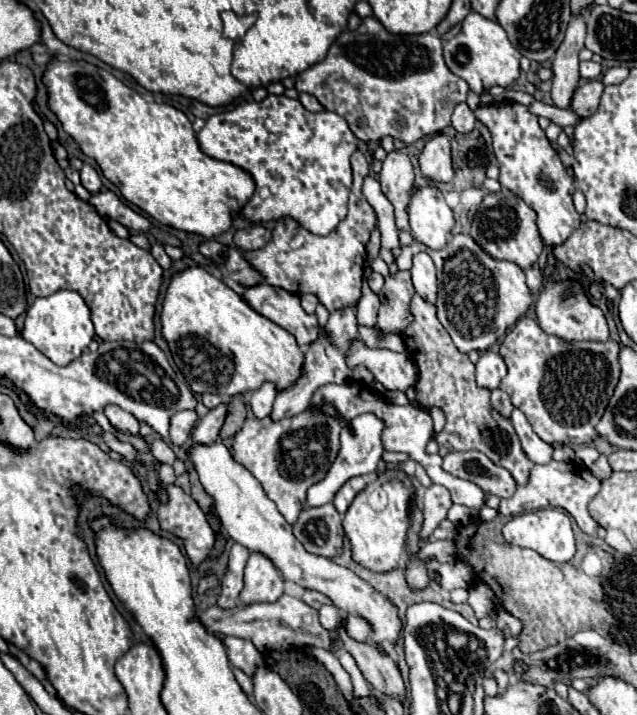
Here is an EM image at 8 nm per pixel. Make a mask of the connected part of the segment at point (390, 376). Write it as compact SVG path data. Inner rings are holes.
M356 339L348 351L348 365L366 365L388 391L406 391L418 381L418 367L408 353L368 349L360 339Z

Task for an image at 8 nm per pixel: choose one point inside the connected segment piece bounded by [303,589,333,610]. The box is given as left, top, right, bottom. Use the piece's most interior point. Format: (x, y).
(316, 600)

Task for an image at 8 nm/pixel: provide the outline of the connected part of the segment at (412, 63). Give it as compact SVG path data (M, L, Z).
M368 17L356 31L344 31L338 37L324 61L296 77L296 91L314 95L328 111L344 117L352 133L364 143L388 135L416 143L446 131L454 107L466 101L470 89L446 67L438 35L394 35L378 19Z

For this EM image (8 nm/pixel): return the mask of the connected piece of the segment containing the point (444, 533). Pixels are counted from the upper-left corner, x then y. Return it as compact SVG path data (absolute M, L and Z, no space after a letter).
M444 519L444 521L436 527L436 531L432 533L432 537L434 537L434 539L454 539L454 537L456 537L456 531L458 531L458 529L456 529L448 519Z

